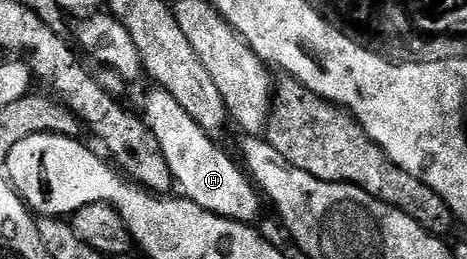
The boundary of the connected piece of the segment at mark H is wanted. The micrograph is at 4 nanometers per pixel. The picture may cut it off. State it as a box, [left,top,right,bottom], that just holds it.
[142,87,262,223]

